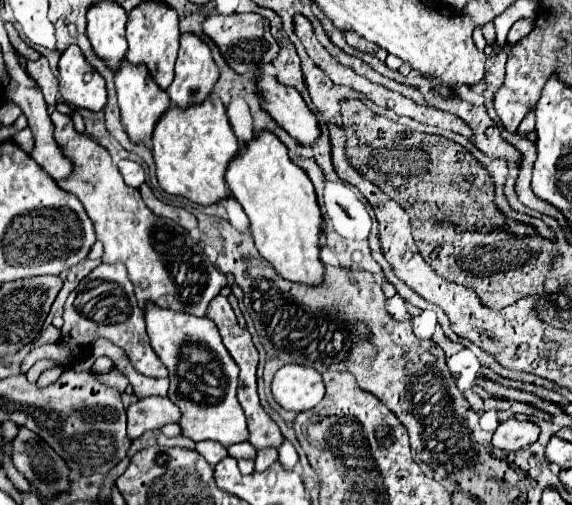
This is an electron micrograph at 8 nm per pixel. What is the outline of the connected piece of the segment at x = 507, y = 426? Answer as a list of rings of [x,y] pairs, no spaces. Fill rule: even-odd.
[[[508,418],[504,422],[500,422],[500,426],[496,428],[494,436],[492,436],[492,444],[496,448],[528,448],[532,442],[538,440],[540,428],[530,422],[530,420],[516,420],[516,418]]]

